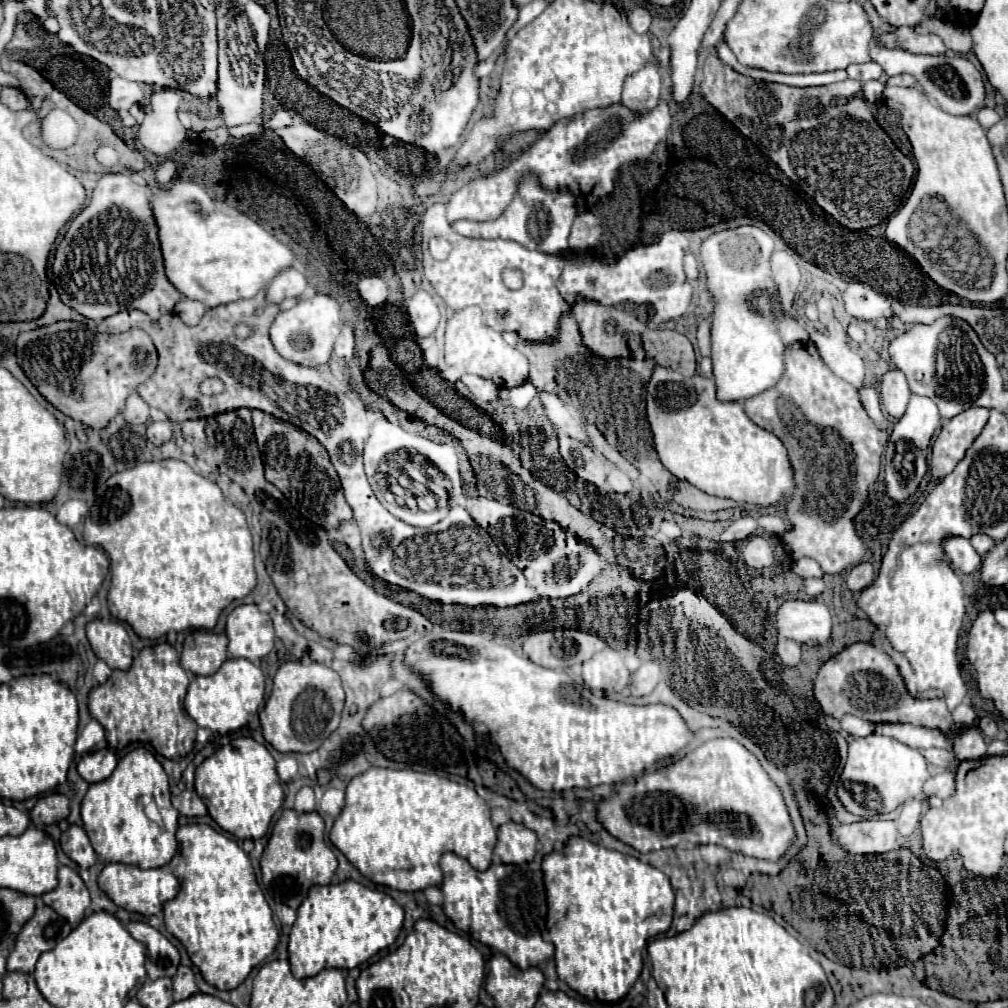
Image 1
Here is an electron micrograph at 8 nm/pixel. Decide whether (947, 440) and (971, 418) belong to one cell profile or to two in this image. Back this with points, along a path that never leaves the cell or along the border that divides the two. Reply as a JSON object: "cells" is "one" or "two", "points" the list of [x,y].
{"cells":"one","points":[[960,427]]}

